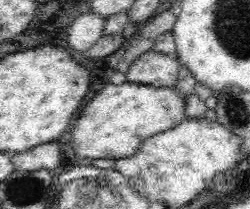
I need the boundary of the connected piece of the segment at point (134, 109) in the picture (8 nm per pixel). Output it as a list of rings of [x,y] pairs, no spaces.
[[[128,81],[119,86],[108,84],[81,111],[73,129],[72,146],[82,158],[128,158],[147,138],[180,124],[187,118],[185,112],[186,98],[176,92],[176,87],[154,88]]]

